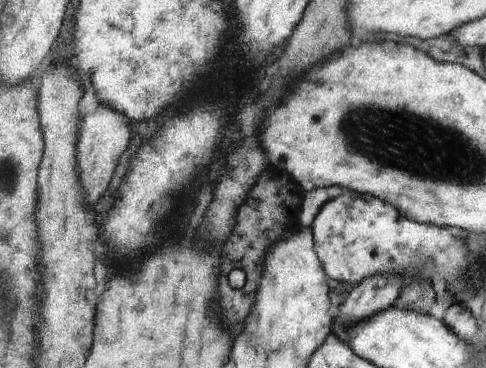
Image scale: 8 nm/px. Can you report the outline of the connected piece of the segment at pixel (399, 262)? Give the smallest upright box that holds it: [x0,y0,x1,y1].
[311,189,470,287]

